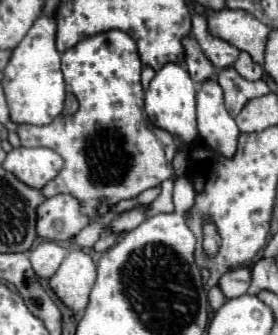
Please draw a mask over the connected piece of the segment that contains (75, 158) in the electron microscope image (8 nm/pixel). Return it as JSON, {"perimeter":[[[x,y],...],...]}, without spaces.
{"perimeter":[[[111,29],[103,31],[91,37],[81,39],[75,47],[67,49],[61,55],[61,69],[65,75],[65,87],[69,93],[73,93],[79,101],[79,109],[75,115],[59,115],[53,119],[49,125],[19,125],[17,133],[21,139],[23,147],[49,147],[57,151],[63,157],[63,171],[57,173],[43,189],[41,193],[45,197],[53,197],[59,193],[69,193],[81,203],[81,213],[89,217],[89,221],[97,223],[111,223],[117,219],[121,213],[119,211],[105,211],[99,213],[101,203],[105,201],[107,205],[115,207],[123,199],[135,199],[139,197],[145,189],[159,187],[165,179],[173,175],[173,165],[171,159],[175,155],[175,141],[173,135],[167,133],[165,129],[155,129],[149,119],[145,117],[143,111],[143,85],[141,85],[141,61],[137,55],[137,45],[131,39],[129,33]]]}

